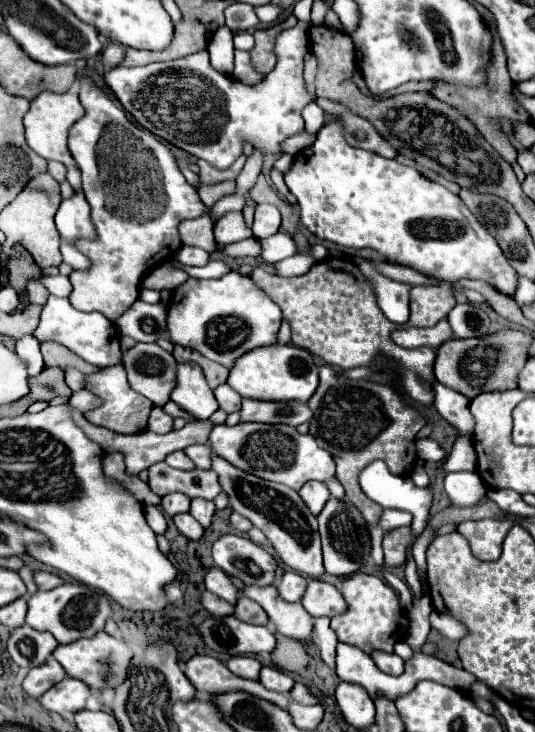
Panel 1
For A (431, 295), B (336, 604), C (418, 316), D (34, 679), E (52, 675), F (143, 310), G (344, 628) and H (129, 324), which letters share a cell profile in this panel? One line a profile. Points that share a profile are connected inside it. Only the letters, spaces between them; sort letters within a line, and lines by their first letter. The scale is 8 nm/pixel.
A C
B
D E
F H
G

